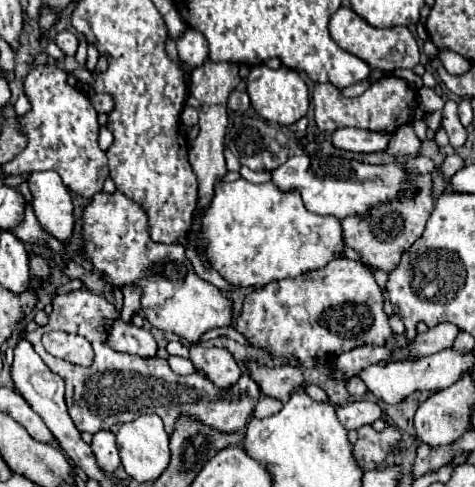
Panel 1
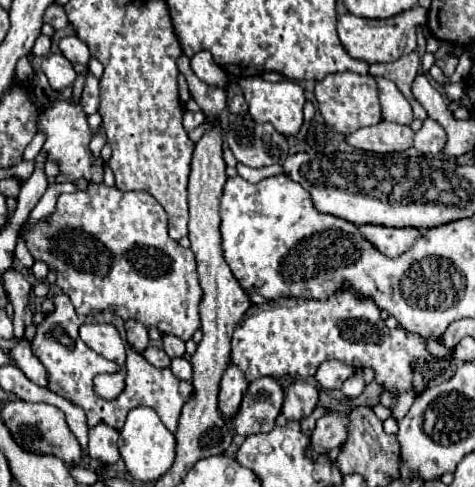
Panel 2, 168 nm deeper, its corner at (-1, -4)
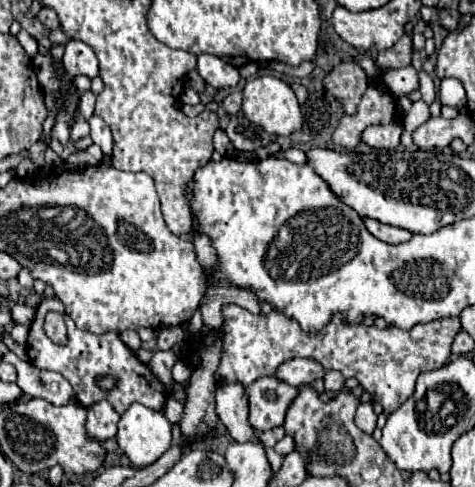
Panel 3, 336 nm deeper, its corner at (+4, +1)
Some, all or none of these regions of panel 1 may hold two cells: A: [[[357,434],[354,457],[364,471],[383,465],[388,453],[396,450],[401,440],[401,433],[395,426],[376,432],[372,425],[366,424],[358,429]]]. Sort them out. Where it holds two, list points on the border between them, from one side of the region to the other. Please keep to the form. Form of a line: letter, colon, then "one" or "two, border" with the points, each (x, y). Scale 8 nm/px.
A: one

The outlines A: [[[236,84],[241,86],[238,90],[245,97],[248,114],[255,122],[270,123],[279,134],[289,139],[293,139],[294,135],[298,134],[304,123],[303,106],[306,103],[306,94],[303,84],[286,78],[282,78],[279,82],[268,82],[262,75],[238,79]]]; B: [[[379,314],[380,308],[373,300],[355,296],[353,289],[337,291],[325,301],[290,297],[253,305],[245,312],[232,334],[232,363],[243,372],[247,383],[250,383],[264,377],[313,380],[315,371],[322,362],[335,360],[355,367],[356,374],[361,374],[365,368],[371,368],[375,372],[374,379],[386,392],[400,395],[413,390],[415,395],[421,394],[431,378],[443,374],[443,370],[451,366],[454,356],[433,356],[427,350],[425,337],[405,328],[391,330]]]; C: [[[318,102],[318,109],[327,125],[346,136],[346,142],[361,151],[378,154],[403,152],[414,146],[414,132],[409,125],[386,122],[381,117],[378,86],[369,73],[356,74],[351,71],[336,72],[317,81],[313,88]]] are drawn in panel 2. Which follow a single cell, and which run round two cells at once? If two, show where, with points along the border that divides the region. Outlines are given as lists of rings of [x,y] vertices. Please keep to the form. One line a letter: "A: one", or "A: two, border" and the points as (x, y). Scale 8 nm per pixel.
A: one
B: one
C: two, border (381, 118), (371, 125), (359, 127), (346, 137)

